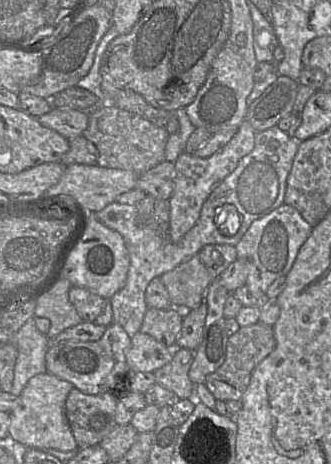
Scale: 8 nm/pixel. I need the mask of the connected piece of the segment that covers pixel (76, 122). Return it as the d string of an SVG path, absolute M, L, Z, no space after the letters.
M53 107L48 113L36 118L41 125L56 131L67 139L83 135L89 120L86 111L69 107Z

